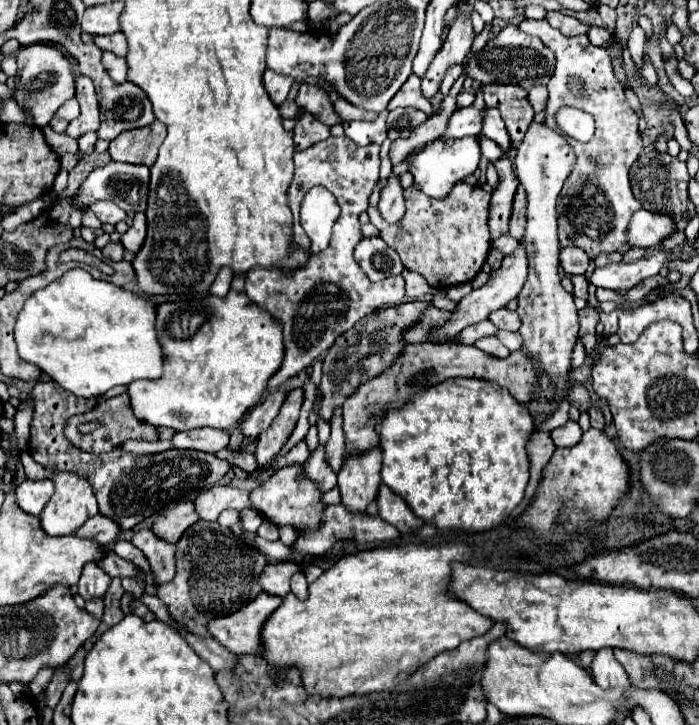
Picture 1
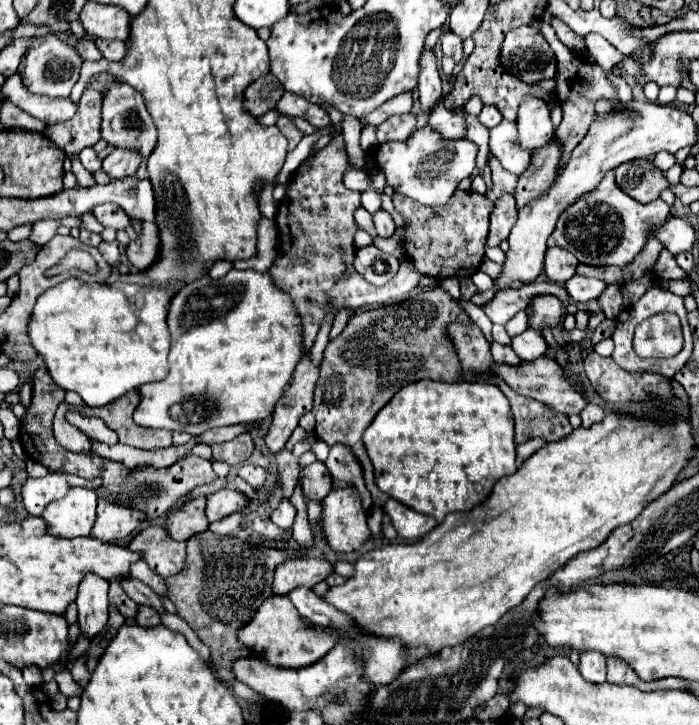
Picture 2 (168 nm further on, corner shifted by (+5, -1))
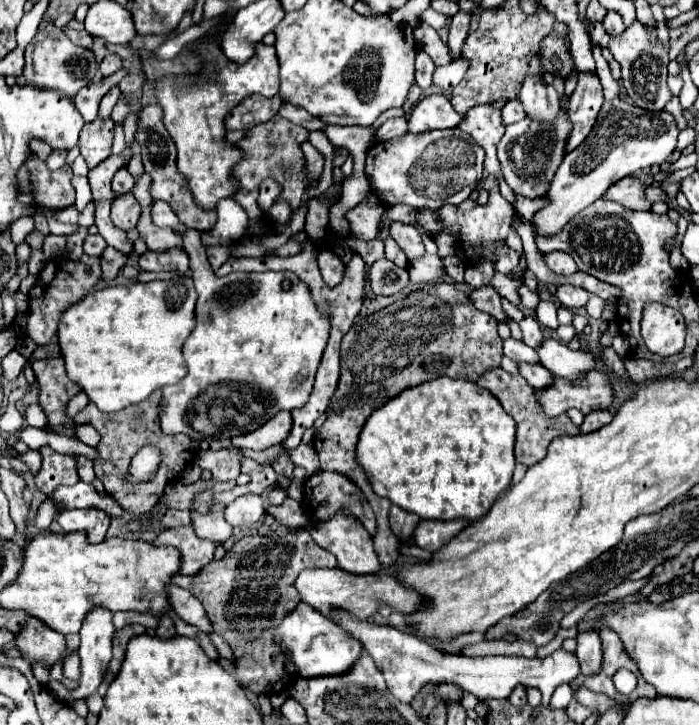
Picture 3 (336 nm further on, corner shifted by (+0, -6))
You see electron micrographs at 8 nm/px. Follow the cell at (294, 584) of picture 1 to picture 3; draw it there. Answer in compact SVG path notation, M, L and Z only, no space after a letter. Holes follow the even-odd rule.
M330 609L330 621L340 625L352 637L356 637L362 647L370 653L376 667L386 679L388 691L400 699L402 703L410 703L416 693L424 685L440 685L444 681L460 685L462 689L474 693L478 699L506 699L516 685L536 687L542 693L542 703L548 705L554 689L562 683L570 683L580 675L580 665L574 653L564 649L554 651L546 659L526 659L526 657L504 657L504 655L488 655L488 657L466 657L458 653L442 653L428 645L426 641L402 633L390 625L376 625L370 621L360 621L346 609Z

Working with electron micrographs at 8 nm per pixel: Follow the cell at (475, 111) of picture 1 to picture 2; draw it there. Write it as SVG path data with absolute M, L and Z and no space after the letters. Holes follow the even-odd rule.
M485 106L483 112L481 112L477 118L479 118L479 122L481 122L483 126L487 126L487 128L493 128L497 122L503 120L501 112L499 112L497 108L493 108L493 106Z

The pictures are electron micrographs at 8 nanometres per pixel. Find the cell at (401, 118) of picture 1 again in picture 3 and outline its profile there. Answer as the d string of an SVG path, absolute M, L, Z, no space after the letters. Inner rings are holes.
M398 117L398 119L388 119L378 131L376 131L376 139L378 141L390 141L396 137L402 137L408 133L408 121L406 117Z

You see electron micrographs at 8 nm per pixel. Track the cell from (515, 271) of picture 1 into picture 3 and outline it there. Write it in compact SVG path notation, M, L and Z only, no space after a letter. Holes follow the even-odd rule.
M624 99L604 101L590 135L582 141L582 145L578 145L578 149L568 153L558 167L546 193L548 203L534 213L532 225L536 227L536 233L540 237L560 233L574 215L600 199L610 185L626 175L634 175L640 169L668 161L676 151L678 133L680 129L676 119L668 111L640 109Z

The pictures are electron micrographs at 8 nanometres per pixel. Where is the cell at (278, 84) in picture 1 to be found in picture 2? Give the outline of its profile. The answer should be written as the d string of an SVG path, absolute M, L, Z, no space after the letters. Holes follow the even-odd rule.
M265 74L259 80L255 80L251 86L245 88L245 100L243 108L251 116L263 116L267 110L273 110L277 100L283 96L283 88L279 80L273 74Z

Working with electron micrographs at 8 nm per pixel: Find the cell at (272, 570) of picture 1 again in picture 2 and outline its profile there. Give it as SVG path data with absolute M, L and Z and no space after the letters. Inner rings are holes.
M297 558L287 560L275 570L273 592L287 594L293 588L305 586L313 588L315 584L323 582L329 574L333 574L333 564L325 558Z

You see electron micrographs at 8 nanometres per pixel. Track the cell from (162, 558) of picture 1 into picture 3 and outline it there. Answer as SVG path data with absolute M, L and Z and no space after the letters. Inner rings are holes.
M192 527L164 529L150 543L158 547L170 545L180 551L180 575L196 575L214 557L214 543L198 539Z

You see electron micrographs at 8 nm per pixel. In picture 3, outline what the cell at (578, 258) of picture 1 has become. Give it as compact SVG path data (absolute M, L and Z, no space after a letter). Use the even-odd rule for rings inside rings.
M552 251L546 255L546 265L556 273L556 275L572 275L576 273L576 265L574 259L562 251Z

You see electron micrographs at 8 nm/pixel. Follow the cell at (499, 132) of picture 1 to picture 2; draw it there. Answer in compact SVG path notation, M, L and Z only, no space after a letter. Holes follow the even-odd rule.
M503 120L489 132L491 132L489 138L491 154L501 162L505 170L509 170L515 176L521 176L521 172L529 168L531 152L525 152L521 144L517 144L517 124Z

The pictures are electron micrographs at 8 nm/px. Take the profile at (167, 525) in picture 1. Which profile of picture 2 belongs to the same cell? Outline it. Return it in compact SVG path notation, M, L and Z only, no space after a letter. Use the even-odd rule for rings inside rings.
M195 498L171 508L165 526L171 538L179 542L185 542L195 534L205 532L209 526L209 520L205 516L205 498Z

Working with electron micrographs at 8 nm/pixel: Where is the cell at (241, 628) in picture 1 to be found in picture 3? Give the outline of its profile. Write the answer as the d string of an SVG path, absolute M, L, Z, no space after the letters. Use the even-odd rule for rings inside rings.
M300 603L294 607L294 611L286 613L280 625L274 629L274 639L284 645L286 653L290 655L292 663L298 669L298 675L302 677L318 677L318 675L334 675L342 673L352 665L362 651L362 645L358 639L350 637L344 629L338 629L332 621L322 617L314 607Z

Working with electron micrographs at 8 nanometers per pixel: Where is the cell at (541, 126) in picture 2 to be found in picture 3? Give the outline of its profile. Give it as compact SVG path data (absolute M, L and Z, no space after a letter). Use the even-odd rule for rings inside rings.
M534 55L534 59L530 61L530 69L524 77L524 85L520 91L520 101L524 105L526 117L530 117L532 121L540 121L540 123L554 123L558 119L558 109L560 109L560 99L558 93L552 85L546 85L540 75L544 73L544 69L538 65L538 55Z

